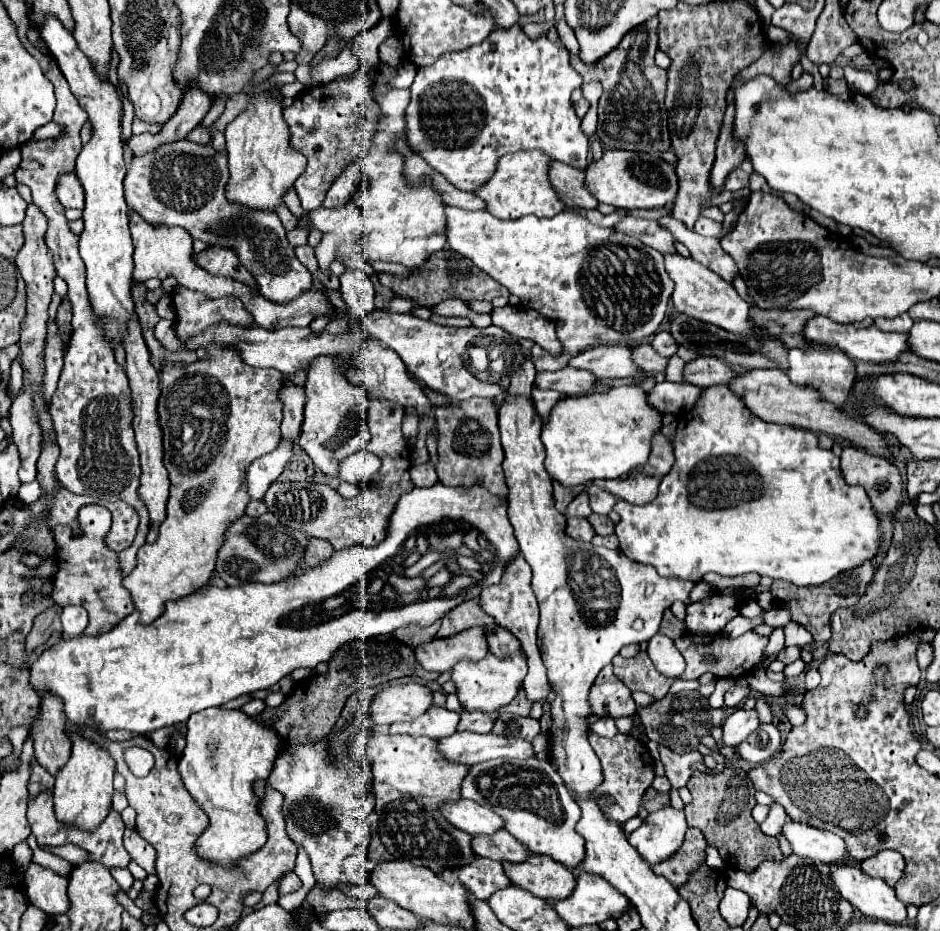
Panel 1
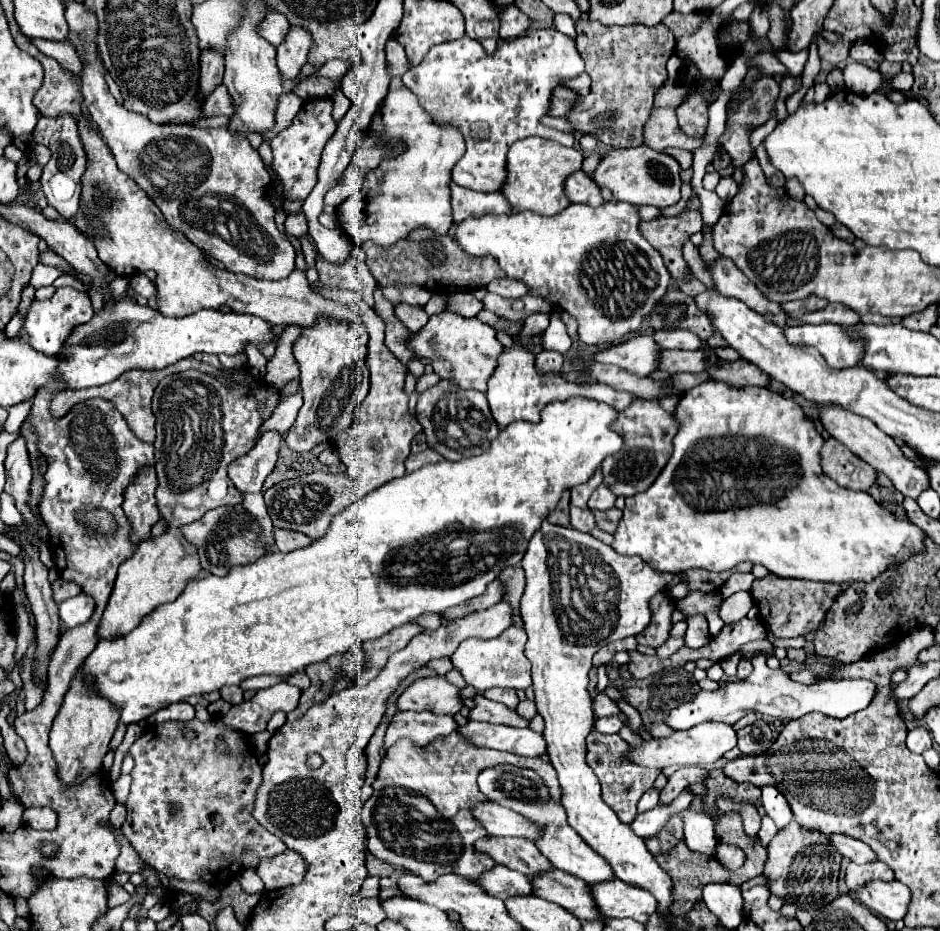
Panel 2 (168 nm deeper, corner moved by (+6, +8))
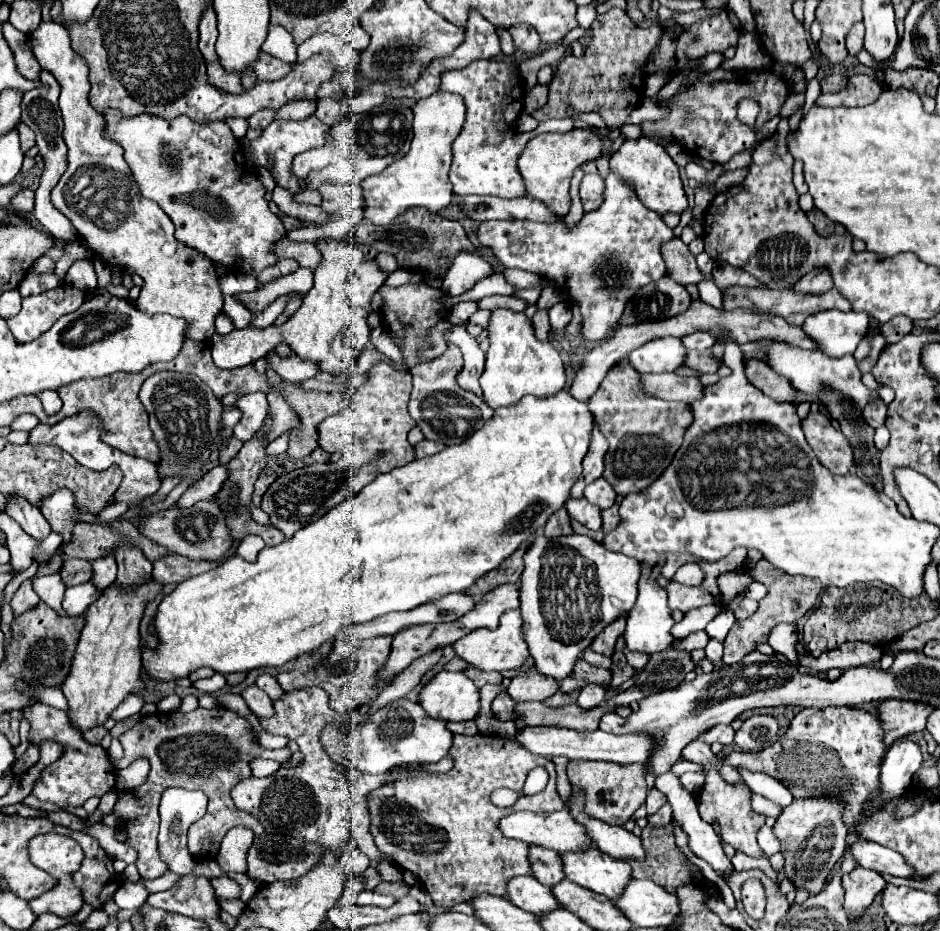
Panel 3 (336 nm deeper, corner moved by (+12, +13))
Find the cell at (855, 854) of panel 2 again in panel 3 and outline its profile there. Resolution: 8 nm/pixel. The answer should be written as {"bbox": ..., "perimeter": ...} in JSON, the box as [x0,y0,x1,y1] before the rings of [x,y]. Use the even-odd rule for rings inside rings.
{"bbox":[848,840,914,878],"perimeter":[[[856,840],[850,844],[848,852],[862,868],[876,870],[880,874],[894,874],[902,878],[914,878],[914,870],[908,868],[904,858],[890,848],[884,848],[870,840]]]}

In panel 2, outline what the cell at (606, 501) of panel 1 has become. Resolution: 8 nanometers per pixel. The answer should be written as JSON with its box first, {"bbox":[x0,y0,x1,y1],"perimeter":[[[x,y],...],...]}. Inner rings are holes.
{"bbox":[588,483,616,511],"perimeter":[[[602,483],[600,487],[596,487],[596,491],[592,493],[590,501],[588,501],[588,507],[590,509],[598,509],[598,511],[608,511],[614,507],[614,501],[616,501],[616,495]]]}

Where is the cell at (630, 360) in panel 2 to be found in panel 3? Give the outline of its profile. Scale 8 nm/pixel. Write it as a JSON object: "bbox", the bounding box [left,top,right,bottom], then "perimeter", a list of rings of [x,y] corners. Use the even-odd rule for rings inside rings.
{"bbox":[628,338,686,372],"perimeter":[[[654,338],[628,354],[630,366],[638,372],[674,372],[682,366],[686,348],[678,338]]]}

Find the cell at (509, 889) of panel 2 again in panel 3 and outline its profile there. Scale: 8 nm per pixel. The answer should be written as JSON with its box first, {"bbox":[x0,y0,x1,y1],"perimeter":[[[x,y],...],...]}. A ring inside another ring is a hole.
{"bbox":[506,876,560,914],"perimeter":[[[516,876],[506,886],[506,896],[512,904],[516,904],[522,910],[528,910],[532,914],[544,914],[552,908],[560,908],[556,898],[552,896],[550,888],[540,884],[532,876]]]}

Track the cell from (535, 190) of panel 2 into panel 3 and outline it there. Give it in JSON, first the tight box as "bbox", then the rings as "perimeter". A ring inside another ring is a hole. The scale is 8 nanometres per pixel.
{"bbox":[518,128,602,216],"perimeter":[[[574,128],[566,134],[538,134],[518,156],[518,172],[524,180],[524,188],[530,198],[540,200],[546,208],[558,216],[566,216],[570,208],[568,186],[572,172],[586,160],[594,160],[602,154],[602,140],[590,128]]]}

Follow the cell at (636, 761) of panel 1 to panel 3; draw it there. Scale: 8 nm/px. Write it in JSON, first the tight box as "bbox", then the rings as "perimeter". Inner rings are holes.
{"bbox":[568,762,646,826],"perimeter":[[[568,762],[568,780],[572,784],[580,784],[586,790],[586,808],[590,816],[596,816],[608,824],[624,826],[632,814],[644,804],[646,800],[646,768],[644,764],[604,764],[604,762]]]}

